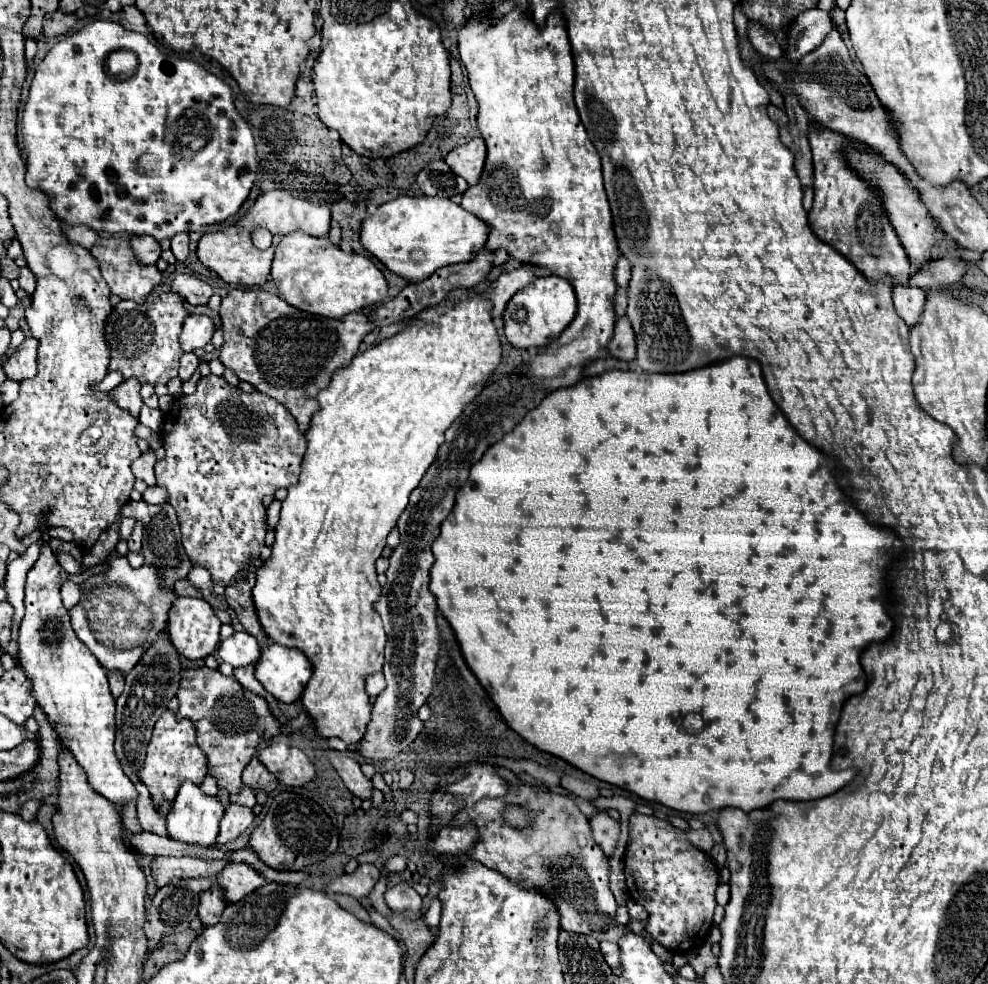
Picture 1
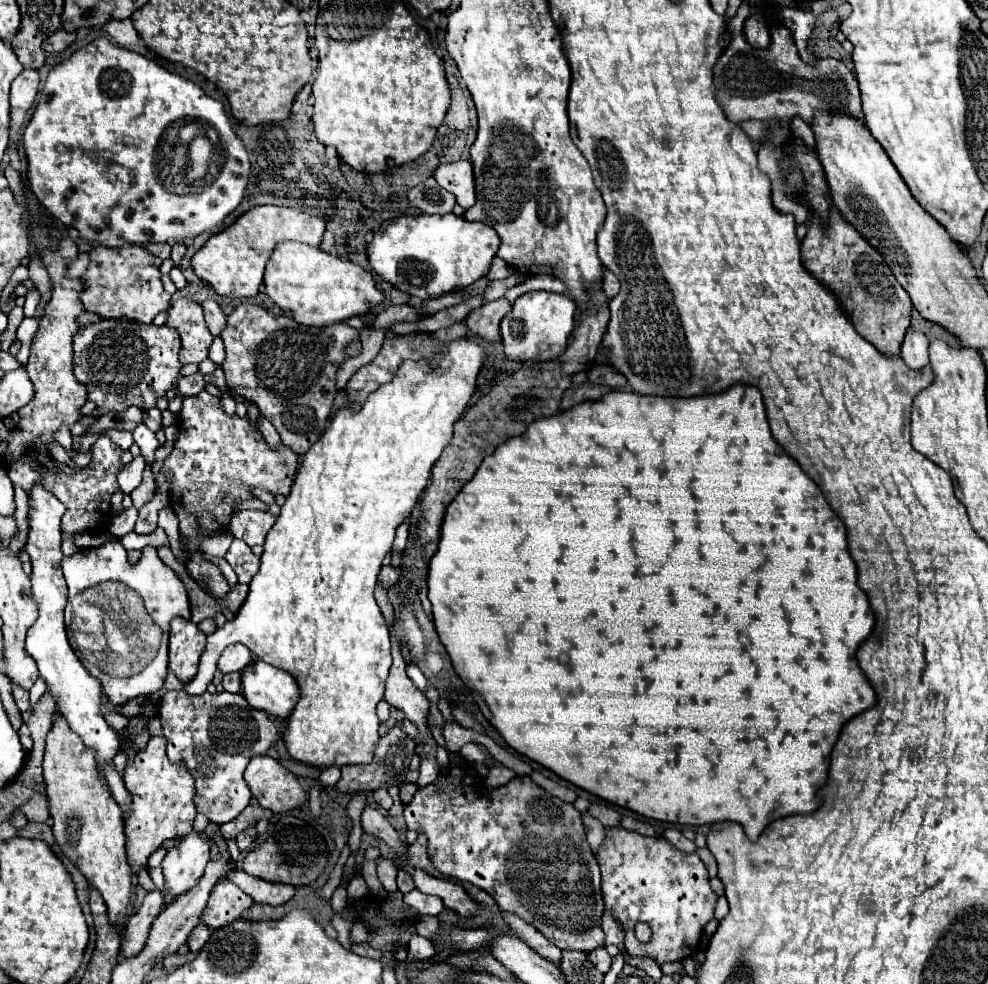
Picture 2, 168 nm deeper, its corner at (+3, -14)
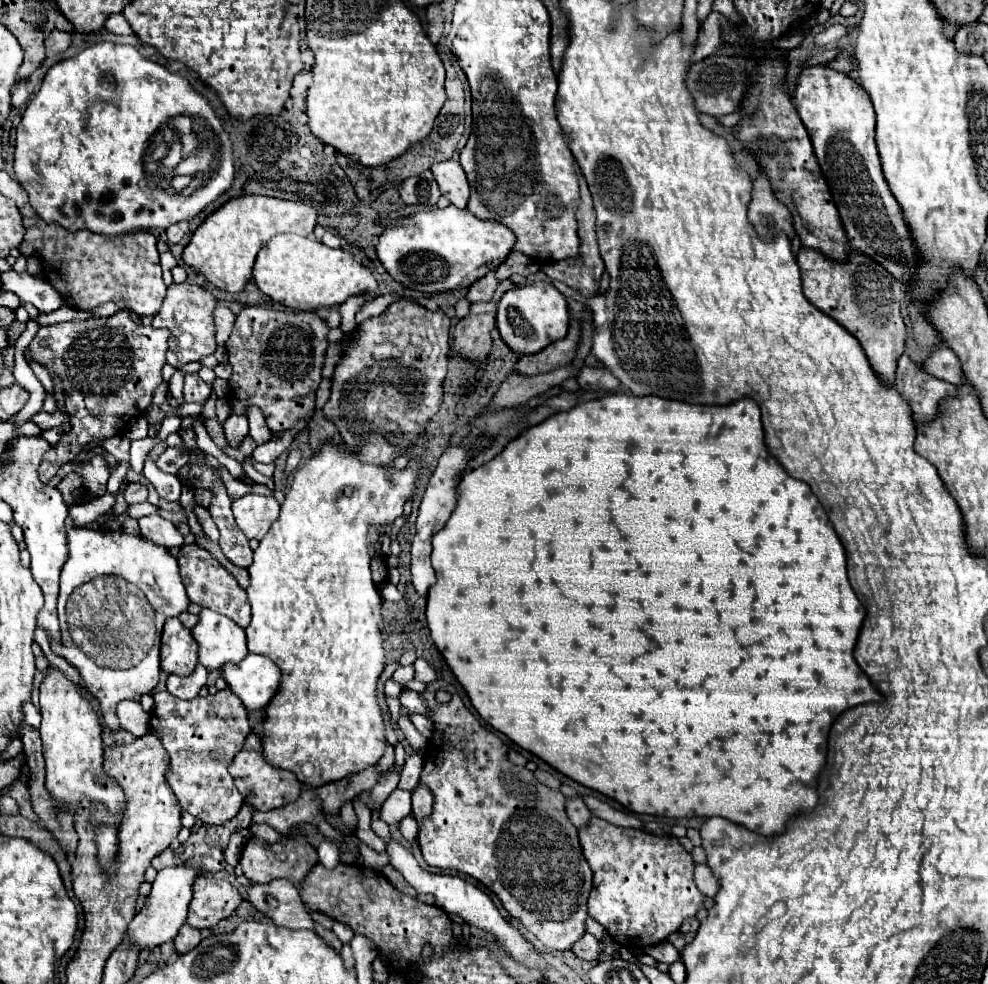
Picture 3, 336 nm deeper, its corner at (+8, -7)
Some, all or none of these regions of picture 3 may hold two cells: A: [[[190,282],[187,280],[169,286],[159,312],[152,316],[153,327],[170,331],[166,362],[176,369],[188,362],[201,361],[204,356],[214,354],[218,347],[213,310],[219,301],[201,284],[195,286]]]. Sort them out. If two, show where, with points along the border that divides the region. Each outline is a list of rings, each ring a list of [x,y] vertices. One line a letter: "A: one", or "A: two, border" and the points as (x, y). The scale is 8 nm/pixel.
A: one

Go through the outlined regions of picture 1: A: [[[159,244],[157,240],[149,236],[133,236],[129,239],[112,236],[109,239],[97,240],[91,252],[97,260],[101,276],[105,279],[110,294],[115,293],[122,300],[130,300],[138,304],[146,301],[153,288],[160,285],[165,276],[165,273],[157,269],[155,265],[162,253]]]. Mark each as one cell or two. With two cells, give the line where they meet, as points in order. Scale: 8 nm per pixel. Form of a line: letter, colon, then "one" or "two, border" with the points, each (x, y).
A: two, border (128, 239), (129, 248), (135, 256), (143, 264), (154, 265)

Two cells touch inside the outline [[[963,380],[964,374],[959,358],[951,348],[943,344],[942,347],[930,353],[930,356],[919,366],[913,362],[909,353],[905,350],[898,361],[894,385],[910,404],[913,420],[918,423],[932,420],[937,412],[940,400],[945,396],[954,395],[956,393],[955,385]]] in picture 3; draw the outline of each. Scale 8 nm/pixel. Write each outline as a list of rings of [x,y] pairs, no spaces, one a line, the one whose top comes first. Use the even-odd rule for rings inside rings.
[[[947,345],[934,350],[930,356],[922,362],[922,369],[925,369],[929,375],[935,375],[935,378],[957,385],[964,380],[964,374],[959,358]]]
[[[906,350],[899,358],[894,385],[910,404],[916,423],[932,420],[940,400],[956,393],[954,384],[929,375],[922,365],[913,362]]]

